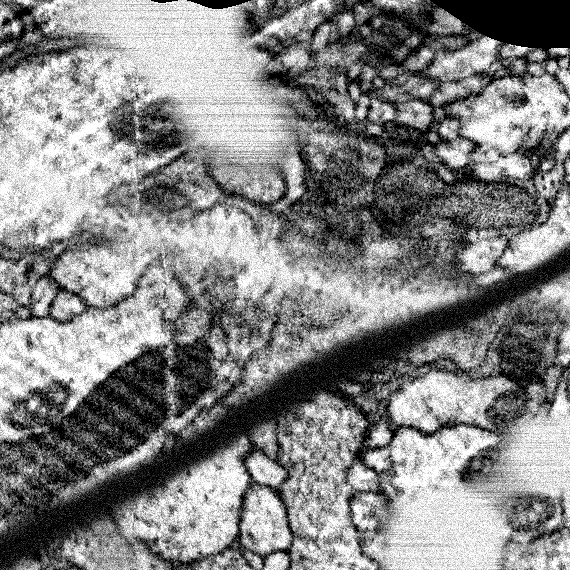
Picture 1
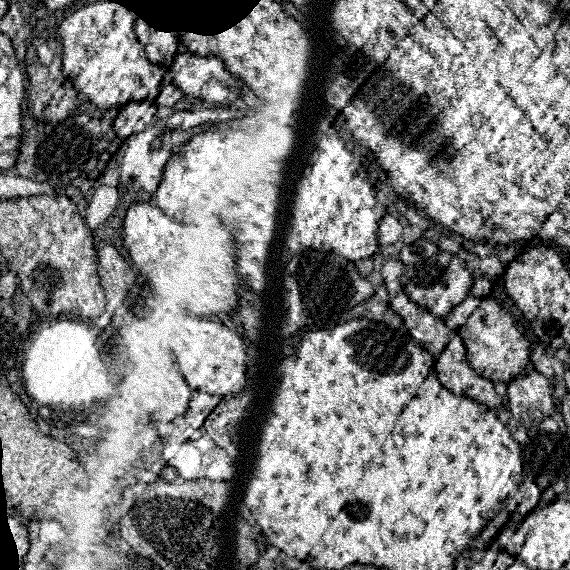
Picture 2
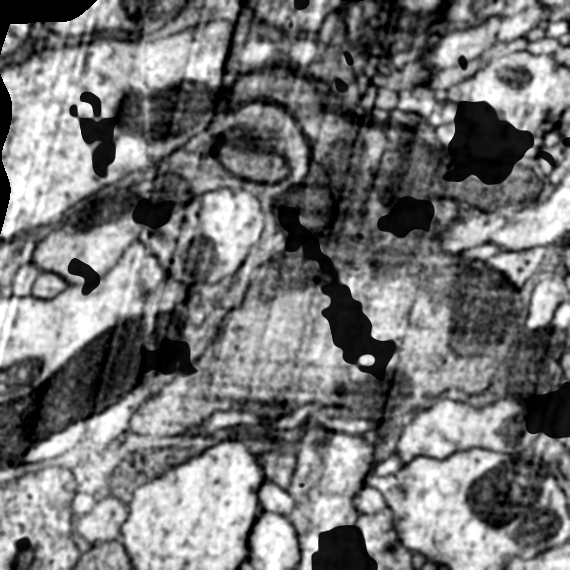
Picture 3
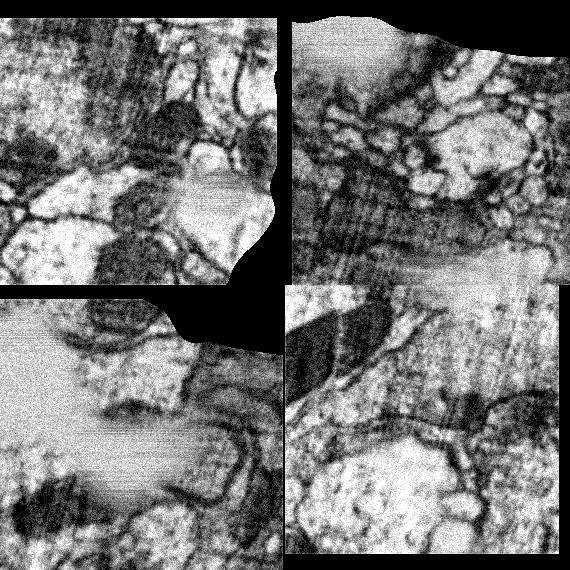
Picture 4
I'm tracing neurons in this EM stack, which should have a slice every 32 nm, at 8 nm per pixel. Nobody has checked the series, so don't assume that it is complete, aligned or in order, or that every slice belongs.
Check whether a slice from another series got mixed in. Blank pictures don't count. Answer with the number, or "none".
2

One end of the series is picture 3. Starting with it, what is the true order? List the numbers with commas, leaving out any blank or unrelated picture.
3, 1, 4

